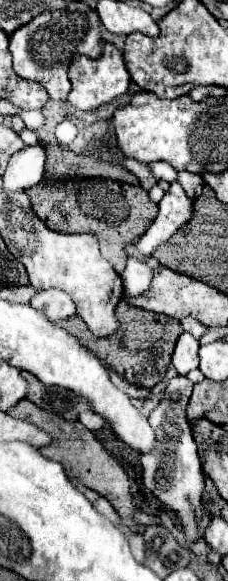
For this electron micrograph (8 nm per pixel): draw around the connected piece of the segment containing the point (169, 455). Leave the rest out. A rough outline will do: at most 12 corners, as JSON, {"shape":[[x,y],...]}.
{"shape":[[175,375],[149,415],[159,449],[145,487],[199,541],[205,487],[185,417],[193,383]]}

